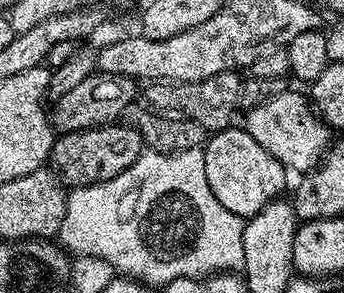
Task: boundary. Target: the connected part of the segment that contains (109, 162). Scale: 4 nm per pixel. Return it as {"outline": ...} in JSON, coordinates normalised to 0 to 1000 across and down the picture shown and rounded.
{"outline":[[[331,416],[305,423],[297,437],[174,454],[154,481],[148,560],[163,597],[192,631],[238,642],[256,628],[311,621],[358,594],[358,580],[369,580],[369,567],[395,553],[413,515],[410,461],[349,416]]]}

